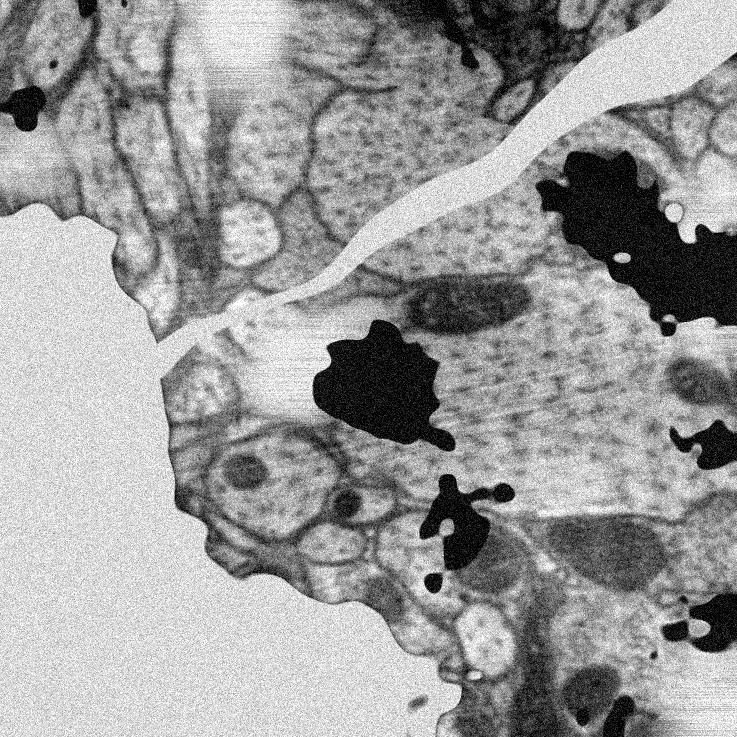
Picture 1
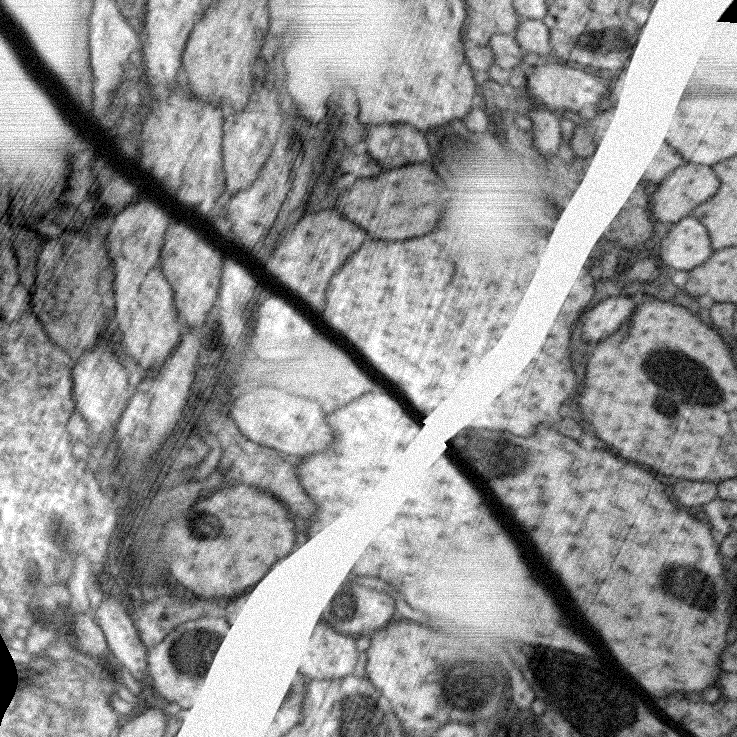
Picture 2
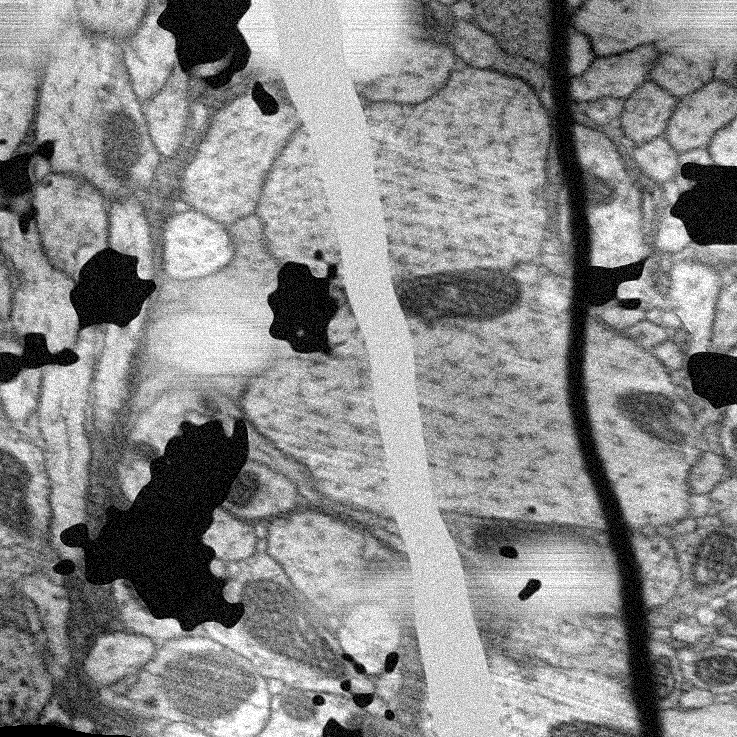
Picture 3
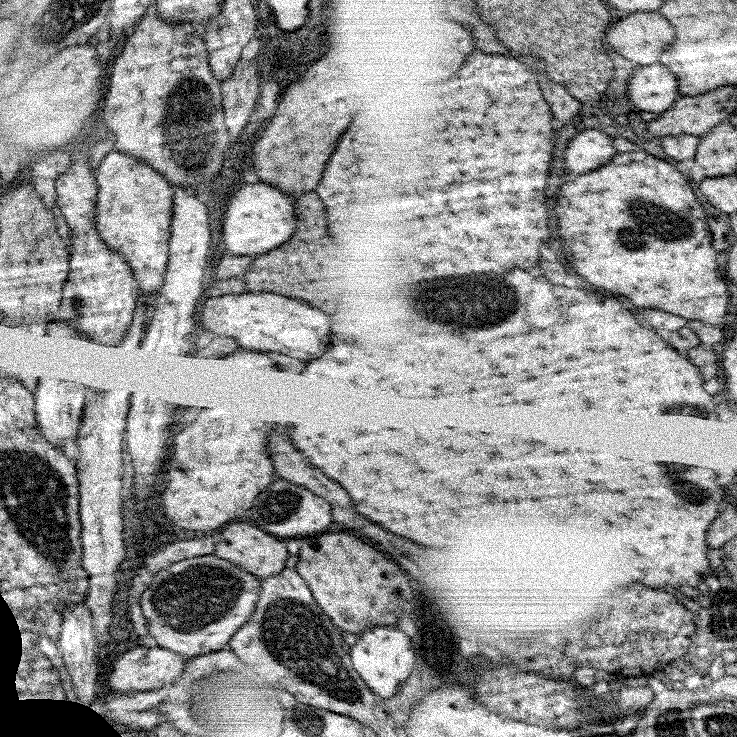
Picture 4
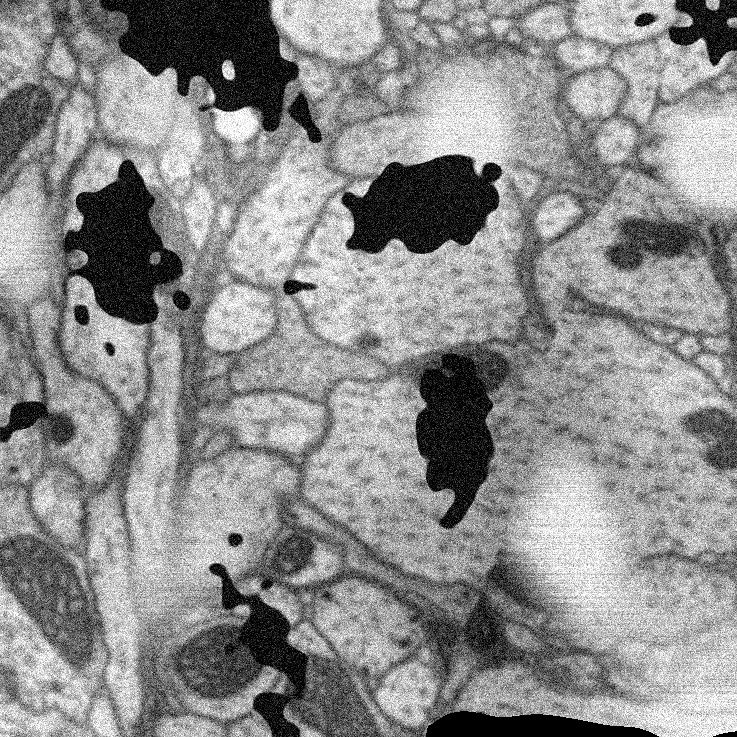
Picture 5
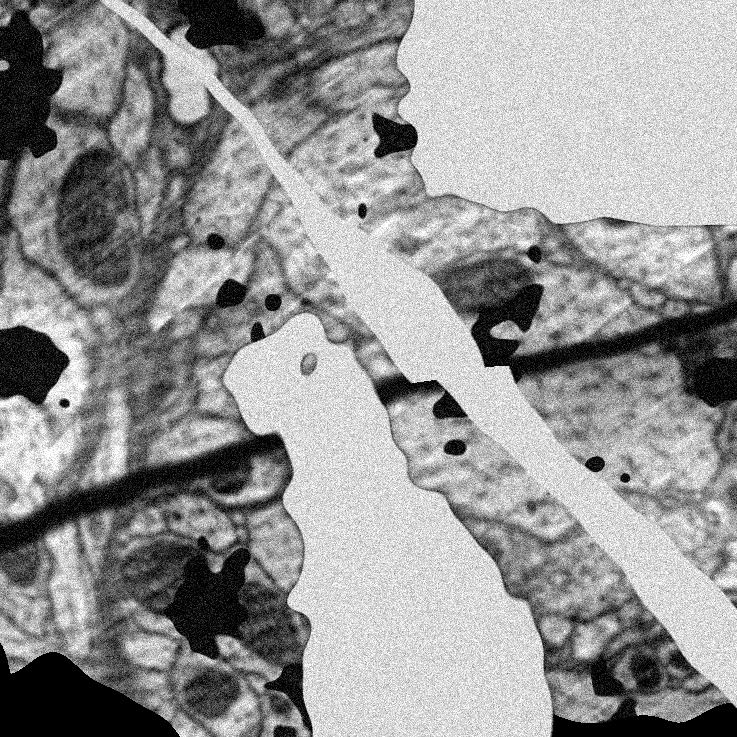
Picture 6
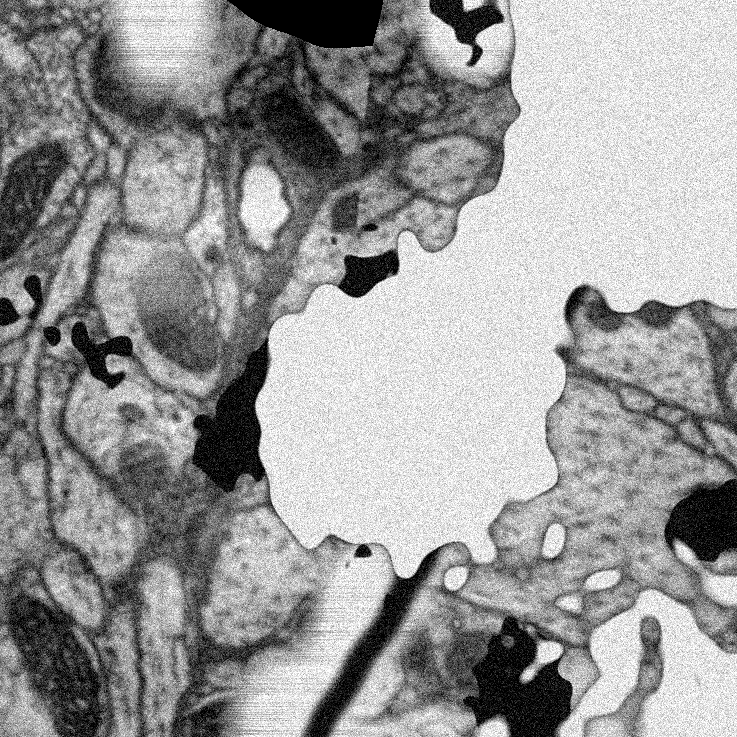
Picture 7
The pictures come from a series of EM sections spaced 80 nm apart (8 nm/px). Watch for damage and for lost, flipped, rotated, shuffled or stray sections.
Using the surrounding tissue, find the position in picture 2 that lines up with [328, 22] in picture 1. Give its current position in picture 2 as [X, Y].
[393, 193]

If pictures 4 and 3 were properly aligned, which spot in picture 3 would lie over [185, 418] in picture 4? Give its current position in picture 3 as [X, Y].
[147, 402]

